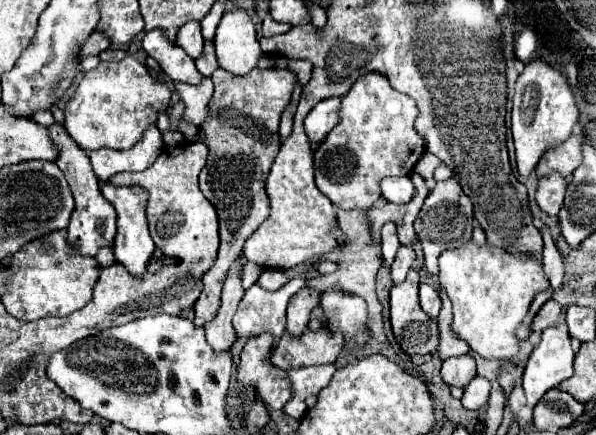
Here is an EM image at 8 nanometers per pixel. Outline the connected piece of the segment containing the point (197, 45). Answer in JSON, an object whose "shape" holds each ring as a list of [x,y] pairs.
{"shape":[[[190,21],[188,25],[184,25],[178,33],[178,45],[192,57],[198,59],[204,55],[204,37],[200,33],[200,23],[198,21]]]}

